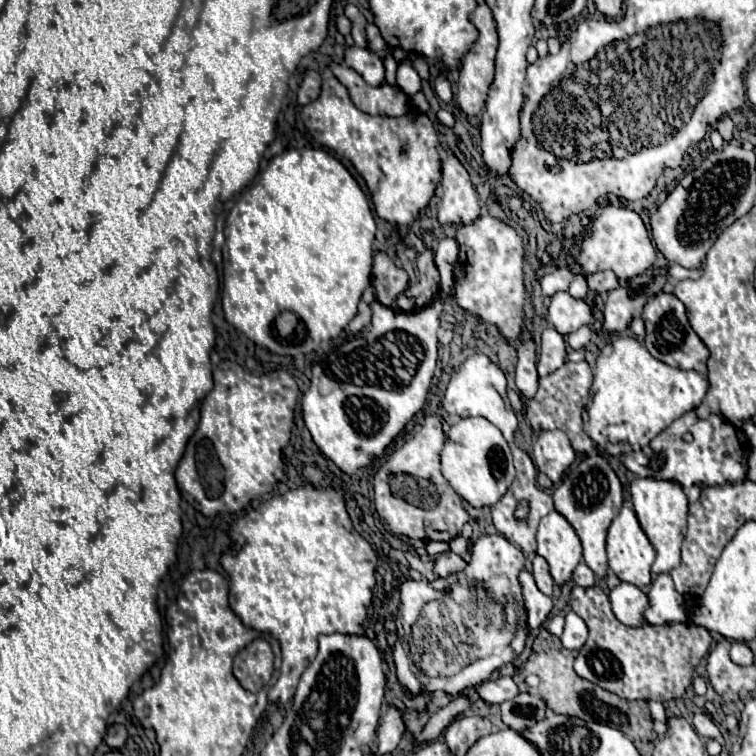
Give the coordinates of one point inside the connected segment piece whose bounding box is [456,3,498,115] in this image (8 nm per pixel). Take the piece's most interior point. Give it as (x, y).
(477, 73)

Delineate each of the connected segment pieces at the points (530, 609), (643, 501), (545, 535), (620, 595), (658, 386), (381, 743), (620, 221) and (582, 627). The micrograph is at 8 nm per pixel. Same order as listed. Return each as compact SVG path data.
M526 569L520 573L518 579L520 579L520 585L522 585L524 607L526 607L526 615L528 615L528 627L538 629L546 621L548 613L552 611L552 599L538 591L532 573L528 573Z
M638 477L630 483L630 495L634 503L636 517L646 533L646 537L652 541L656 549L656 561L652 565L652 571L668 573L676 565L680 565L680 547L686 533L686 517L688 517L688 497L682 491L682 487L676 481L664 481L654 477Z
M548 513L538 527L538 555L542 555L548 565L556 585L566 585L572 579L572 571L582 561L582 545L576 531L560 513Z
M622 583L614 587L608 597L612 603L612 611L620 623L632 625L632 627L646 625L644 611L648 609L648 595L640 587Z
M618 335L596 359L592 401L582 413L584 430L607 455L608 443L646 445L674 419L696 409L706 397L708 387L710 383L704 375L674 369L654 359L638 339Z
M394 707L384 709L382 719L380 719L380 729L378 729L378 747L376 753L384 755L390 753L398 747L400 737L404 733L404 723L402 723L402 713Z
M608 205L602 211L602 215L592 221L592 233L584 237L576 263L582 267L584 275L610 269L616 273L618 279L624 281L624 279L642 275L646 269L650 269L656 263L656 247L652 245L648 231L644 227L644 221L636 211Z
M570 611L566 615L566 625L564 625L564 633L560 635L562 645L570 651L578 651L586 639L588 639L588 627L584 623L582 617L578 617L574 611Z

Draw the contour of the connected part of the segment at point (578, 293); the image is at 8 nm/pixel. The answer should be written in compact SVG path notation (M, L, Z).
M578 273L578 275L574 277L574 281L570 283L568 291L570 291L570 293L572 293L574 297L580 297L580 299L584 299L584 297L586 297L586 293L588 293L588 285L586 285L586 277L584 277L582 273Z

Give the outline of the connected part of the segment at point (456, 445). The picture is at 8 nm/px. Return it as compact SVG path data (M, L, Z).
M468 417L450 427L442 449L442 475L462 499L478 509L492 507L502 499L516 477L516 469L512 465L510 447L504 441L500 429L496 429L484 417Z

